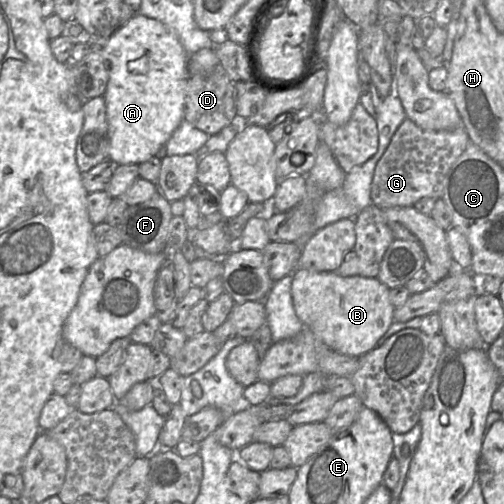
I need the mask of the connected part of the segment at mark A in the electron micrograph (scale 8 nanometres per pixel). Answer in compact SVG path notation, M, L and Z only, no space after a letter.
M139 13L120 27L102 50L109 60L109 80L103 95L109 159L118 165L140 165L158 154L184 120L190 55L168 26Z

